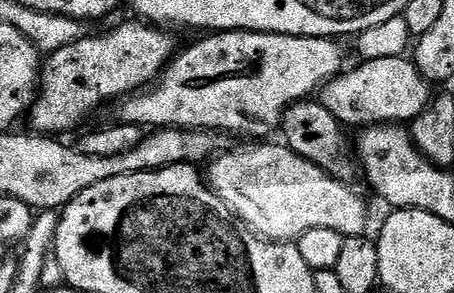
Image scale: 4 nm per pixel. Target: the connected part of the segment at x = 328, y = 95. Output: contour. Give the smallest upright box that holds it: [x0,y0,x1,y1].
[318,57,434,128]

